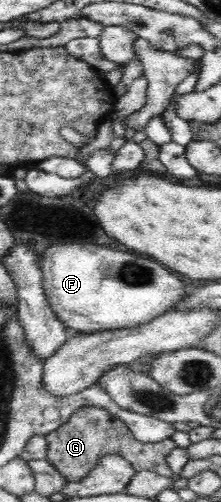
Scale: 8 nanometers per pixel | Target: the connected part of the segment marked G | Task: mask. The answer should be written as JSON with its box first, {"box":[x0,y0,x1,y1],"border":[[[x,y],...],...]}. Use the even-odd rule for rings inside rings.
{"box":[46,407,177,482],"border":[[[80,407],[74,411],[68,423],[65,423],[59,430],[46,435],[46,441],[48,441],[47,460],[69,482],[77,482],[86,478],[92,472],[92,468],[104,456],[110,456],[110,454],[125,458],[137,472],[152,470],[160,476],[171,477],[173,475],[166,462],[166,457],[174,448],[177,448],[174,439],[168,438],[161,442],[152,443],[140,442],[133,436],[133,433],[126,427],[122,419],[116,417],[104,407]]]}

